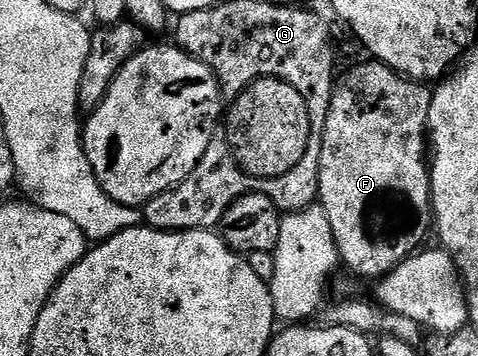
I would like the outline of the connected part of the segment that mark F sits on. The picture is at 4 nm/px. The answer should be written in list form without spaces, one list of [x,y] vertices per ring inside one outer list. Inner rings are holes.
[[[376,61],[357,63],[345,76],[338,78],[333,84],[333,96],[329,102],[329,112],[323,133],[323,145],[319,153],[319,173],[317,174],[317,197],[319,206],[327,213],[331,233],[337,246],[338,260],[353,275],[362,275],[365,279],[380,280],[382,275],[394,271],[403,260],[409,258],[422,246],[425,234],[431,231],[431,171],[427,166],[427,124],[429,122],[429,106],[433,100],[432,94],[424,91],[420,82],[407,79],[393,71],[387,65]]]

